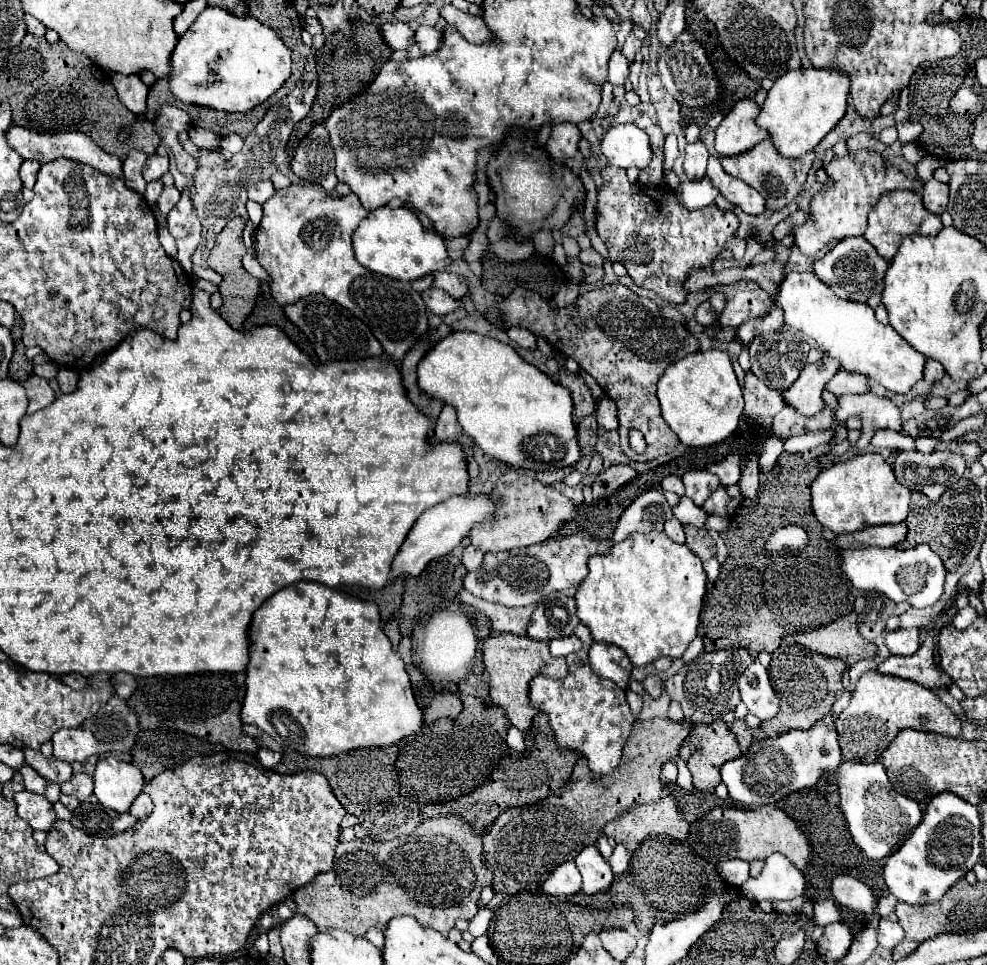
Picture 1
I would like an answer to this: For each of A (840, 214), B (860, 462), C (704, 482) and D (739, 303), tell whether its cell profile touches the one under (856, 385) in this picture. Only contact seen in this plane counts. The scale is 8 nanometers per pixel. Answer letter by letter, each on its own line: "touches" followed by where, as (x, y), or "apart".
A: apart
B: apart
C: apart
D: apart

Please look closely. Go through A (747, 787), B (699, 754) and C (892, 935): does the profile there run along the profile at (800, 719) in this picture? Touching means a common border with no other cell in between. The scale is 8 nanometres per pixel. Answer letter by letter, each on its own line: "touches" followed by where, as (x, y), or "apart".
A: touches (804, 729)
B: apart
C: apart

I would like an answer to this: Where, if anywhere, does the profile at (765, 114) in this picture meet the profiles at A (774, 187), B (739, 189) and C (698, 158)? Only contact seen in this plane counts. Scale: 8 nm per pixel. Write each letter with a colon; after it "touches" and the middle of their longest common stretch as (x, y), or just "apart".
A: touches (785, 156)
B: apart
C: apart

